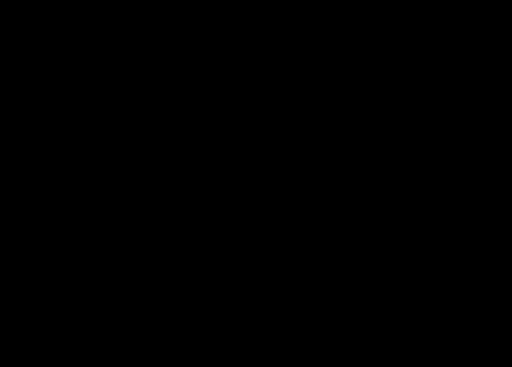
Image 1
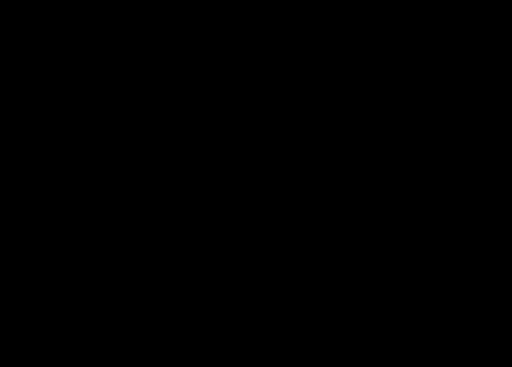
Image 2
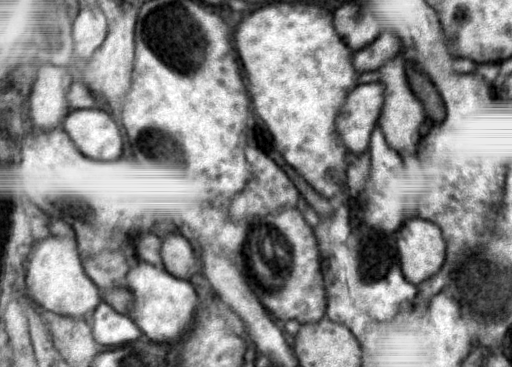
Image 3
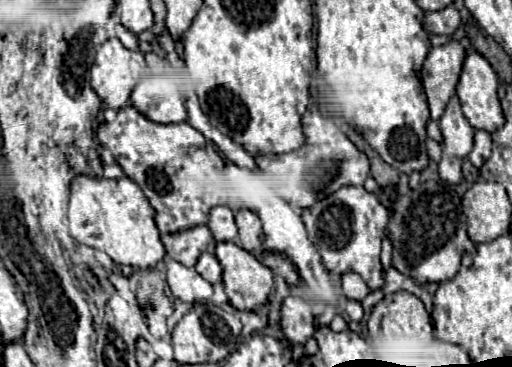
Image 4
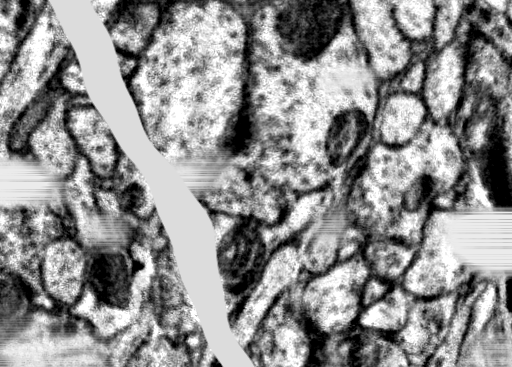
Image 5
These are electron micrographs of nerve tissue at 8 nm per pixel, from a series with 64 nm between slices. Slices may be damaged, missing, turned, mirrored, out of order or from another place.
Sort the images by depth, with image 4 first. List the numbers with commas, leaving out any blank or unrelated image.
4, 5, 3

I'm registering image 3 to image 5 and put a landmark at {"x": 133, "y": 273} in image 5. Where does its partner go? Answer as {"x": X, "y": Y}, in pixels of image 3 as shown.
{"x": 348, "y": 253}

